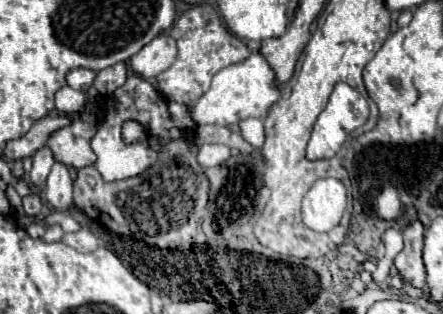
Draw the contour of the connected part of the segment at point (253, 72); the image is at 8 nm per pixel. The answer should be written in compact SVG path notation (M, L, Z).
M251 48L249 56L243 62L231 64L215 74L211 88L193 104L191 116L201 124L217 124L229 126L237 124L245 118L265 118L269 108L281 98L281 90L275 84L275 72L259 52L259 48Z

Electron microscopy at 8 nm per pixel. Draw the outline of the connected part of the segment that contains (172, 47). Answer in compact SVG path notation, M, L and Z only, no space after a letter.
M161 34L155 40L151 40L133 60L129 60L135 74L143 78L153 78L167 70L177 56L177 44L169 34Z

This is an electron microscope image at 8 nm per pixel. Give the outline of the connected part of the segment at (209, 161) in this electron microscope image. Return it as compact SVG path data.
M203 144L199 146L199 152L197 152L197 162L203 168L221 166L225 164L227 158L229 158L229 148L223 144Z

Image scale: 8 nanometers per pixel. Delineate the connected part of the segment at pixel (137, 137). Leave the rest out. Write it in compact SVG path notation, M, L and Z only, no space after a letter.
M129 120L123 124L123 138L125 138L125 142L145 142L147 134L141 124Z

